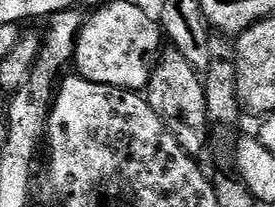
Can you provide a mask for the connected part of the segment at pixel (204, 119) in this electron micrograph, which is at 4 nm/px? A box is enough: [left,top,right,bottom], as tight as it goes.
[145,47,209,158]

